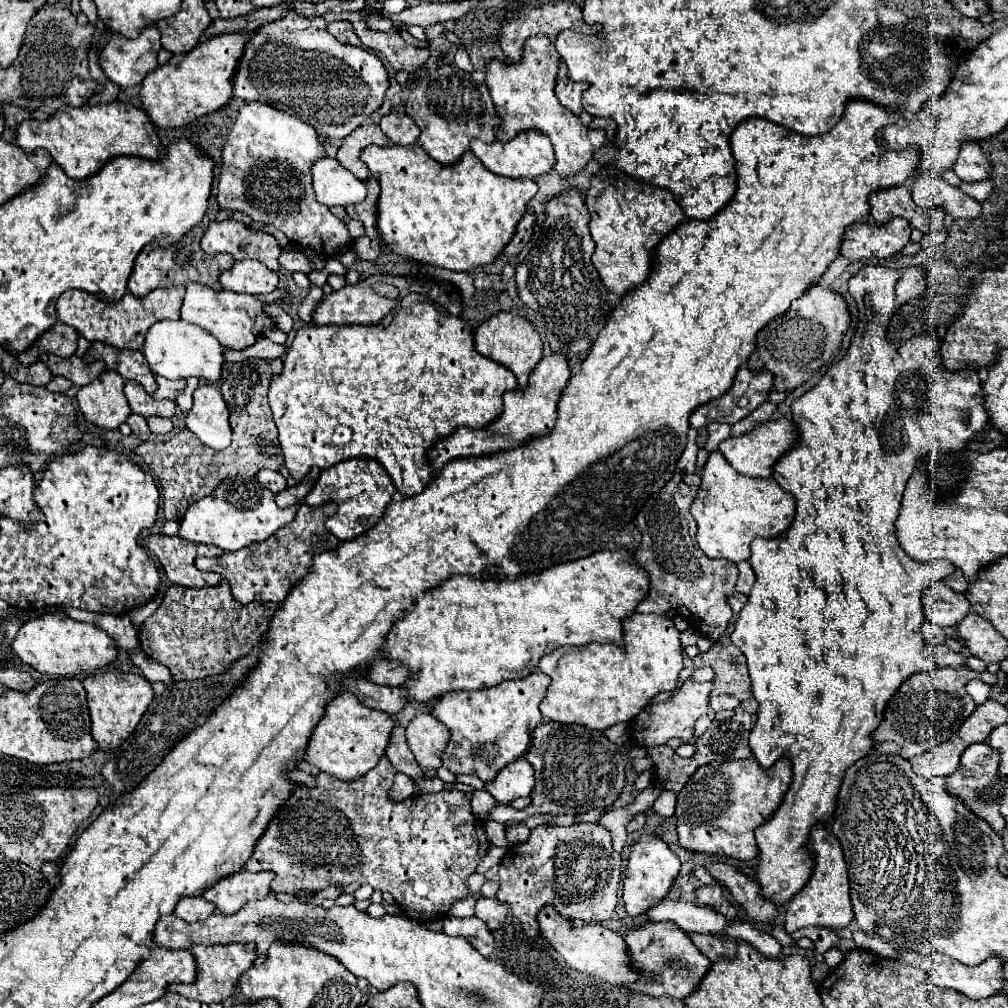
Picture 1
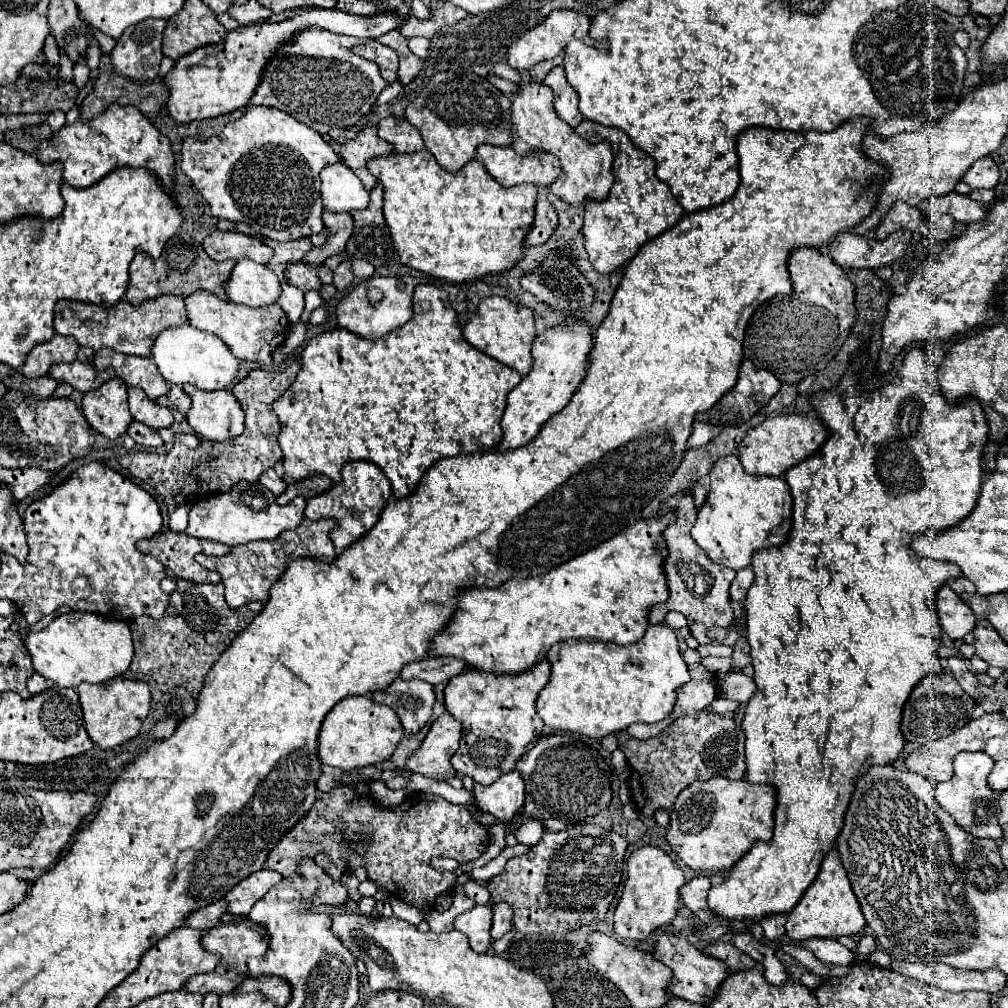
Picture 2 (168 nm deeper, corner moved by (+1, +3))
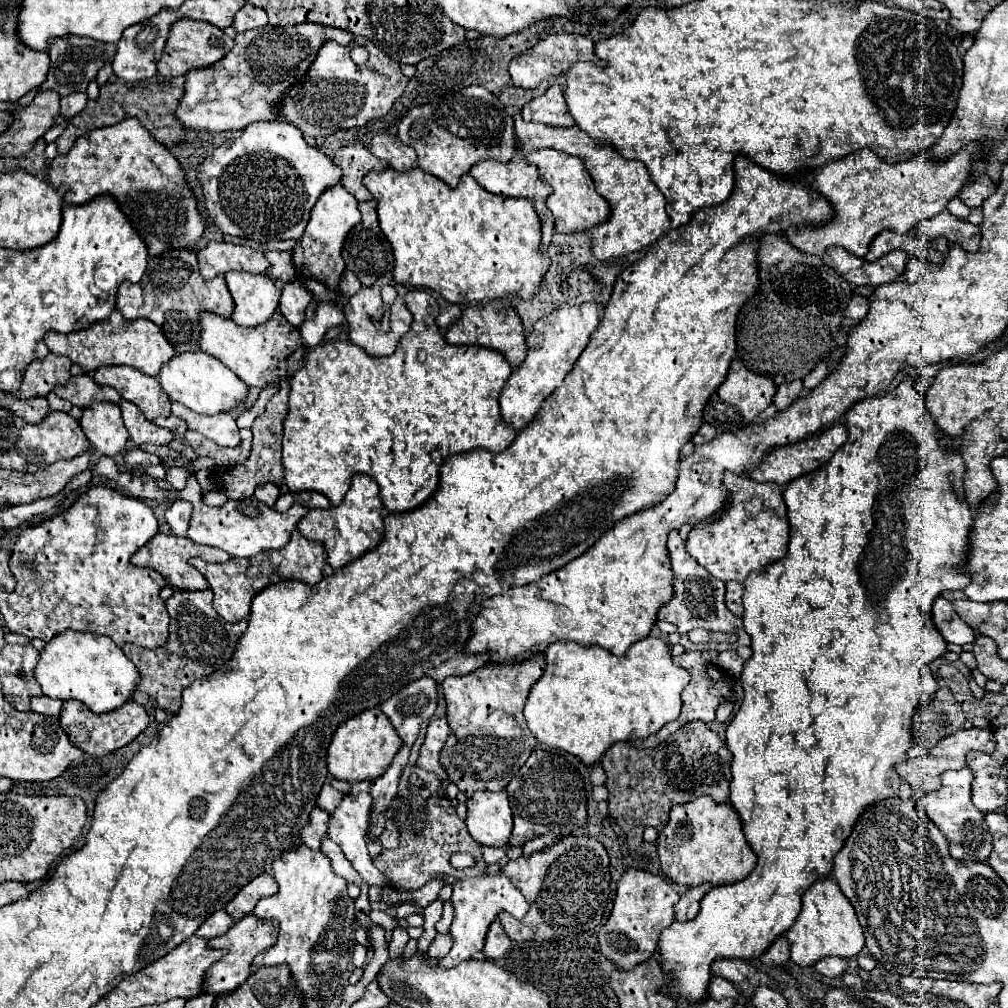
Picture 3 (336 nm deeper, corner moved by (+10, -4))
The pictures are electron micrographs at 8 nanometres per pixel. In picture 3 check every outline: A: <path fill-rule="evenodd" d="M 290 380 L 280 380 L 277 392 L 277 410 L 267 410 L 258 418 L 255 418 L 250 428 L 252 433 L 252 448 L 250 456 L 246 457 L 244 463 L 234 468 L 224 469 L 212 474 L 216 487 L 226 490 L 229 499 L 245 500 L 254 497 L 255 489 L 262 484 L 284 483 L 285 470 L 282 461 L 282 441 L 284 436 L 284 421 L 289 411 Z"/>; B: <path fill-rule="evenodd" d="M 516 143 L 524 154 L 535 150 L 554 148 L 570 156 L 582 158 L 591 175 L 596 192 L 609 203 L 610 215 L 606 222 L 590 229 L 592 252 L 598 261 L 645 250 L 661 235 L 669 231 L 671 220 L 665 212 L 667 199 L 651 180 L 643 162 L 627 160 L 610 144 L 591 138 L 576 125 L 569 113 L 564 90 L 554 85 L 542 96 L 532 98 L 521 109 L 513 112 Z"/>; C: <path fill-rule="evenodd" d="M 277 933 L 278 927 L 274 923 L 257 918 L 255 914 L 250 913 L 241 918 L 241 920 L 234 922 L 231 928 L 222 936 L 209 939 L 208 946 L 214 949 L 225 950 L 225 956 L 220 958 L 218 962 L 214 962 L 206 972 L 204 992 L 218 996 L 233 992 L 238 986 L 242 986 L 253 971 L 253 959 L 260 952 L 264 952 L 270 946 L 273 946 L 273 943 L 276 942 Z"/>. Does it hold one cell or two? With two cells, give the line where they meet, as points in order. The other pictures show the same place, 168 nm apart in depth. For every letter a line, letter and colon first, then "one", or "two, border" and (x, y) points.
A: one
B: two, border (518, 111), (526, 121), (540, 122), (546, 125), (575, 125)
C: one

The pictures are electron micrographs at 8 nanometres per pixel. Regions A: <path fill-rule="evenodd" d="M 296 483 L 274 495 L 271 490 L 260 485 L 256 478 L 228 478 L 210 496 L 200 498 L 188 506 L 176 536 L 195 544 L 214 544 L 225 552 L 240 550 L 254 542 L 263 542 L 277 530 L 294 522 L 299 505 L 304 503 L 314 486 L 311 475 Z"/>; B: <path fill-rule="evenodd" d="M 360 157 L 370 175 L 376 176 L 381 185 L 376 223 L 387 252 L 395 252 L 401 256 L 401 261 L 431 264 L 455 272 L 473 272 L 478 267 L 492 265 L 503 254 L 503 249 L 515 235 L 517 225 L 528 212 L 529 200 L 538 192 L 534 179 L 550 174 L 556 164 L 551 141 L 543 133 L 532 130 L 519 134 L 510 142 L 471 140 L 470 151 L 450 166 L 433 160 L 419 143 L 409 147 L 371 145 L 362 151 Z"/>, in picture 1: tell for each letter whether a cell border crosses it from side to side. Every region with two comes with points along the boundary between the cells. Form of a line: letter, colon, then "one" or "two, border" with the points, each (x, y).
A: two, border (275, 495), (275, 502), (280, 507), (284, 508), (292, 503), (298, 505)
B: two, border (470, 150), (492, 173), (510, 178), (529, 177), (533, 180)

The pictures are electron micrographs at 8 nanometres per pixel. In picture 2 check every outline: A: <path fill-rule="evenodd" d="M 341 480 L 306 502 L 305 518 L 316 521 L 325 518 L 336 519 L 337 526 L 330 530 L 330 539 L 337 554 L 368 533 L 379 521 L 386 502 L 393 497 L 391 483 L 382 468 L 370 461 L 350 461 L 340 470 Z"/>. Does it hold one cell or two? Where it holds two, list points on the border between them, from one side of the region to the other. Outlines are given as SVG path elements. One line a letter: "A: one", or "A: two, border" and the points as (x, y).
A: one

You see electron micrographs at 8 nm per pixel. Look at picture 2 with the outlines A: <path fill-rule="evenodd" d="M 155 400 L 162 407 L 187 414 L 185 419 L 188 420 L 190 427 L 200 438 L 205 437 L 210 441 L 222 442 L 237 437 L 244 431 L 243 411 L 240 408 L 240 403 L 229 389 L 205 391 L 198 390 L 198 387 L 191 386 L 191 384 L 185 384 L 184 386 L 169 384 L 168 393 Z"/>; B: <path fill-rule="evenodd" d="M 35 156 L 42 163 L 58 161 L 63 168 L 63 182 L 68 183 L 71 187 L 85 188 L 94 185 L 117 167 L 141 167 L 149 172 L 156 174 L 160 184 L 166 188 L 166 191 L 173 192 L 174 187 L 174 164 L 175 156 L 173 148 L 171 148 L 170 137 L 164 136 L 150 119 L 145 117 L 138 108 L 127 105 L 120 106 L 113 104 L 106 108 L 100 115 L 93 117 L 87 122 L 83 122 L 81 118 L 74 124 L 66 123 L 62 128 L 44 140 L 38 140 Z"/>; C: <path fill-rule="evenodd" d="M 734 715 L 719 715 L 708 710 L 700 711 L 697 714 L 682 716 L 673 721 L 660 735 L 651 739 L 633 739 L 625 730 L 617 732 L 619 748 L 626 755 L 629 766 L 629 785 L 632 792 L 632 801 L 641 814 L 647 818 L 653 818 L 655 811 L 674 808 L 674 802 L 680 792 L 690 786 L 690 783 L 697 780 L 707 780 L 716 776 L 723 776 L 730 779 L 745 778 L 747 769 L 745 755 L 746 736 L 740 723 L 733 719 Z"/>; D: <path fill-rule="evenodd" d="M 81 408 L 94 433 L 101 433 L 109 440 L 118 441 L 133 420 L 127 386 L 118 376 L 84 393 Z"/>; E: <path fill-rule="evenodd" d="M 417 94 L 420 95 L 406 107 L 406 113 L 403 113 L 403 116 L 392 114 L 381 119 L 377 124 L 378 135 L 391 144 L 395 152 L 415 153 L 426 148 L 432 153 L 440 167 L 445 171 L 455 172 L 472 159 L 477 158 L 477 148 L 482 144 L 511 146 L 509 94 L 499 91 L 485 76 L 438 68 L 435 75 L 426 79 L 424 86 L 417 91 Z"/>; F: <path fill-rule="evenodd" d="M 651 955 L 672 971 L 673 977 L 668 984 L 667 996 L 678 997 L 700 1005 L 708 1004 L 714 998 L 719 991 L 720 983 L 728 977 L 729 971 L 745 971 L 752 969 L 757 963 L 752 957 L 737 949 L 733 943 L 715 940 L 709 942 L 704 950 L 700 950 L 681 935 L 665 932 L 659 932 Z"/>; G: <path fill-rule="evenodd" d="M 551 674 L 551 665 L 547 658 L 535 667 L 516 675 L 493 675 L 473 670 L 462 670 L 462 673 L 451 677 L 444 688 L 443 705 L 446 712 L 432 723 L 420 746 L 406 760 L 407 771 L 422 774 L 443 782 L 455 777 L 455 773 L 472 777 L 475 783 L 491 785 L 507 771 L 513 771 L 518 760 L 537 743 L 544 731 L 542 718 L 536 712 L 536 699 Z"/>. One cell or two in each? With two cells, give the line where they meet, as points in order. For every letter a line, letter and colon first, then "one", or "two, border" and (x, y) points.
A: two, border (182, 386), (181, 388), (190, 400), (187, 413)
B: one
C: one
D: one
E: two, border (402, 116), (417, 130), (425, 147)
F: two, border (702, 951), (721, 960), (729, 970)
G: two, border (446, 712), (461, 725), (459, 743), (449, 758), (449, 763), (457, 772)

